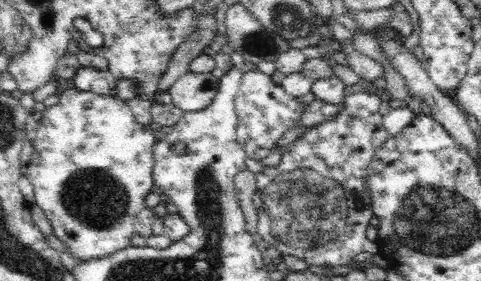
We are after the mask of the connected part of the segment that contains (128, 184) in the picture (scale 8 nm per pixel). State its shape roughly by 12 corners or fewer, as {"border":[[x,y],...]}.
{"border":[[75,87],[25,177],[80,262],[131,245],[153,129]]}

